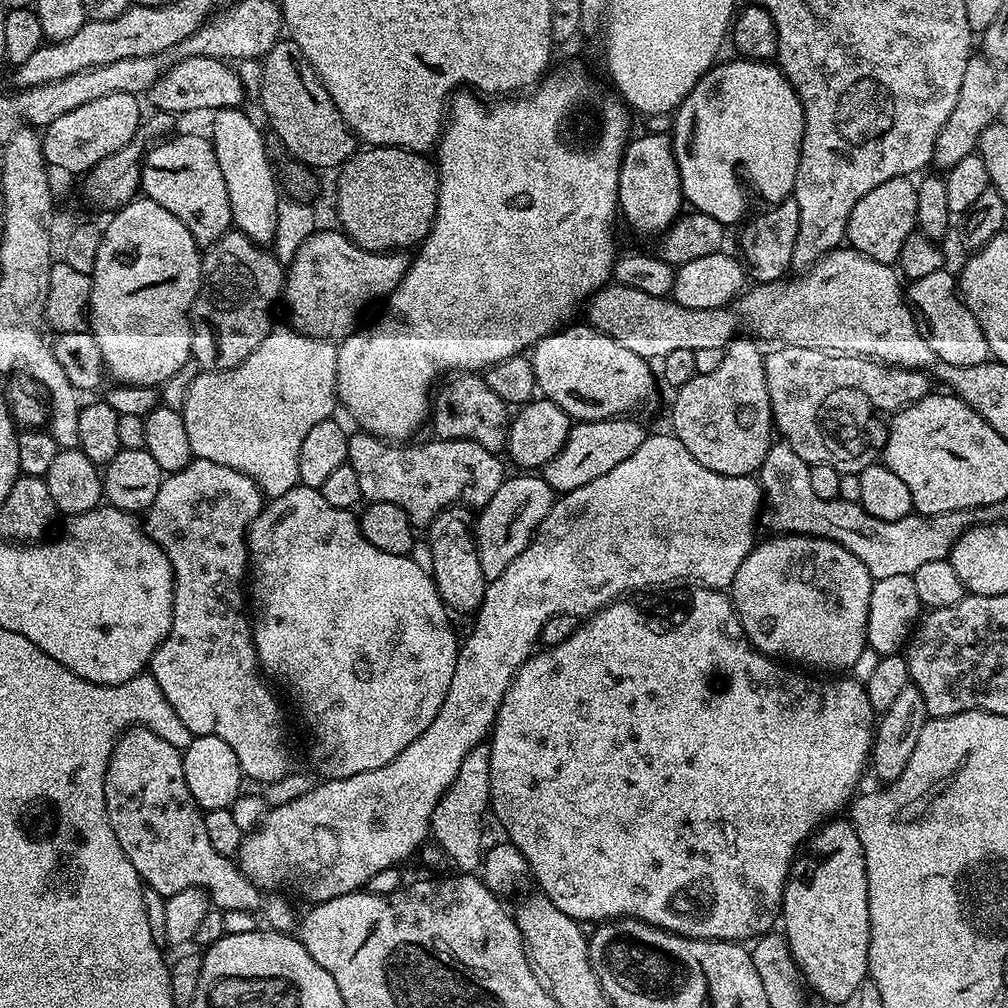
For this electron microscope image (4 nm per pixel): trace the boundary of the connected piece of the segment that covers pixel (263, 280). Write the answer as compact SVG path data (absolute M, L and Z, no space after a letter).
M230 230L203 253L200 294L192 304L192 360L205 372L230 370L266 338L273 327L272 311L284 291L285 265L267 247L255 244L246 234Z

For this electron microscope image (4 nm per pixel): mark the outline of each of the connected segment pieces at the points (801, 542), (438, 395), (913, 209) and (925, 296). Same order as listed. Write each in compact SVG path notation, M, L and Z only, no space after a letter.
M772 534L769 537L769 540L764 540L761 544L759 541L759 543L749 550L746 558L742 558L742 564L738 566L738 574L734 574L734 578L732 579L730 589L732 607L736 609L742 630L748 635L748 641L759 652L765 652L767 656L779 658L784 662L793 660L796 663L793 665L796 666L809 664L812 668L851 669L852 664L858 659L858 654L862 652L868 642L868 615L870 614L870 598L874 583L870 570L866 570L866 566L862 566L862 562L858 562L858 558L854 558L854 554L850 554L850 550L846 550L842 544L835 544L832 540L827 540L821 536Z
M457 372L449 375L443 383L435 389L430 404L430 428L432 424L436 431L433 433L442 440L473 440L478 446L499 453L508 442L509 405L504 404L502 398L486 386L483 375L476 372Z
M895 176L882 186L874 186L870 194L858 198L848 219L847 243L857 252L864 252L874 262L895 265L900 258L903 243L917 231L918 194L916 184L907 176Z
M948 270L928 274L926 277L911 281L906 288L909 308L916 311L916 325L930 350L942 362L950 366L978 366L990 360L986 336L978 326L974 314L964 305L960 286L955 275Z

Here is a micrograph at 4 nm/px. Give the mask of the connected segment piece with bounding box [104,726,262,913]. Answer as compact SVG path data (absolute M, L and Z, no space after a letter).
M137 726L129 728L128 731L120 735L112 751L112 757L104 775L104 809L108 815L110 826L114 830L114 838L118 838L118 846L122 846L122 850L126 850L126 858L130 858L130 866L134 866L134 870L138 870L141 881L147 887L153 888L162 897L167 898L178 894L181 888L198 888L210 897L211 907L219 908L223 913L230 910L246 910L247 912L255 913L261 911L262 897L260 898L260 896L262 896L262 889L250 877L240 871L235 859L218 854L218 850L214 850L214 846L210 846L210 838L206 835L206 822L204 821L205 809L201 808L199 802L190 794L190 786L186 786L184 758L181 749L176 748L170 742L166 742L166 738L158 738L158 734L154 734L154 730Z

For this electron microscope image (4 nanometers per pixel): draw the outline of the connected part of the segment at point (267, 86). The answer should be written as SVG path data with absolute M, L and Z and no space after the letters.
M281 38L262 58L264 73L260 76L260 108L284 143L293 161L313 170L339 169L341 164L358 151L357 137L353 136L348 123L338 114L326 86L318 78L314 66L298 50L290 38Z

